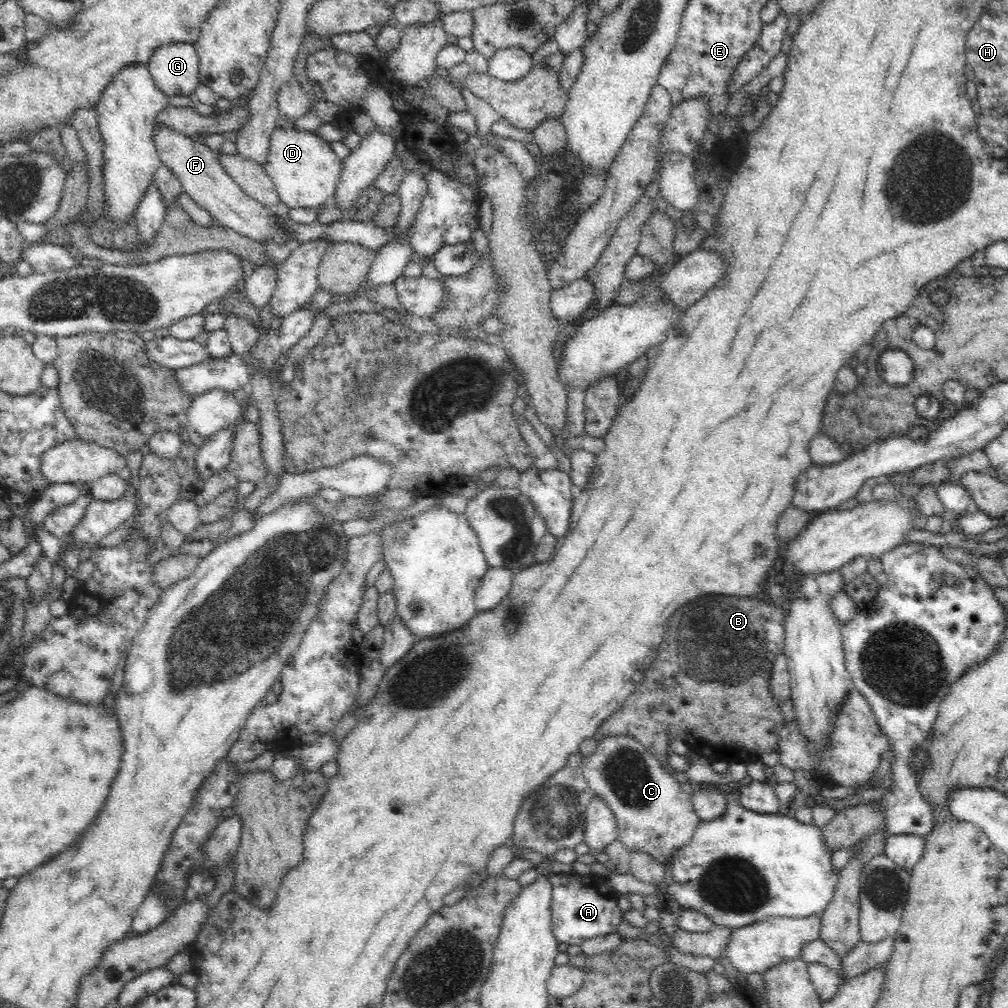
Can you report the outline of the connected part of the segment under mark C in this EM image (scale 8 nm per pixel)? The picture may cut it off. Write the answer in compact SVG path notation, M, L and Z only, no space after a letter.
M607 736L598 741L595 751L583 757L582 772L593 794L598 795L614 813L617 839L630 853L642 851L668 865L673 854L690 842L696 827L703 821L694 811L690 793L682 790L682 778L670 774L634 737Z

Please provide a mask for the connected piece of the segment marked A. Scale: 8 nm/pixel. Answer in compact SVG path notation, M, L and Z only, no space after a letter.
M552 873L551 921L552 932L559 943L567 946L581 945L587 938L596 938L618 930L623 912L618 906L614 889L603 876L593 873Z

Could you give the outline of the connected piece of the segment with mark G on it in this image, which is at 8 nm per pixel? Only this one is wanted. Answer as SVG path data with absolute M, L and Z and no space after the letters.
M194 43L162 45L147 64L156 88L169 97L188 98L199 86L199 59Z

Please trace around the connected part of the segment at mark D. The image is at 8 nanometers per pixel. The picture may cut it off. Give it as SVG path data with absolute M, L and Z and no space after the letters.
M293 128L272 131L269 153L262 165L265 174L275 185L279 201L290 209L319 209L330 196L335 196L342 170L342 160L336 157L331 143L315 132L298 132Z

